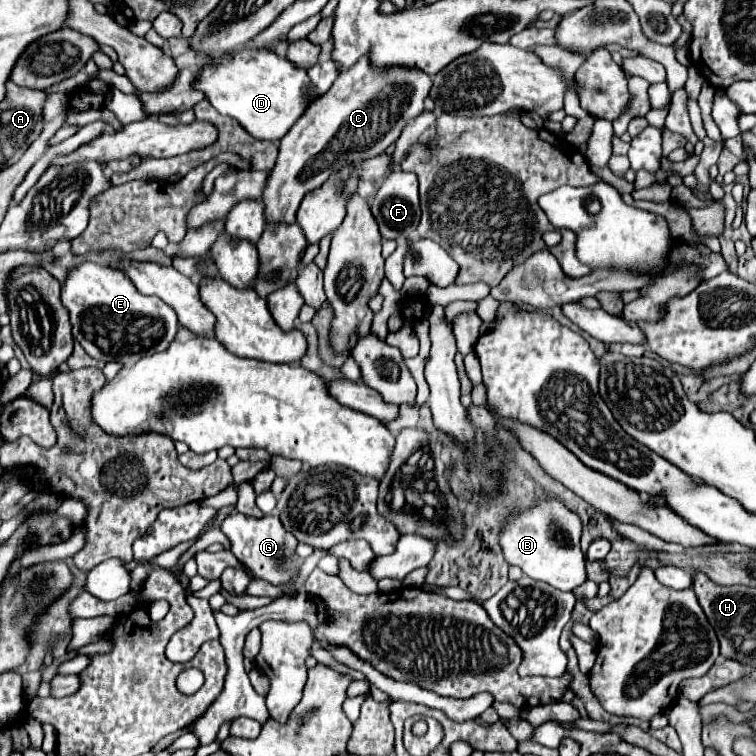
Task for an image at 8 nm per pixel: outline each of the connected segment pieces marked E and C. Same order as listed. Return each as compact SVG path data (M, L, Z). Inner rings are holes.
M81 263L73 273L69 273L67 281L61 287L61 301L69 309L71 315L71 325L73 325L73 337L81 343L81 347L99 361L119 361L123 365L133 365L137 363L143 355L153 355L159 351L165 351L167 345L175 339L179 321L177 313L163 303L157 297L147 297L137 291L137 287L131 283L131 279L115 271L111 267L101 267L97 263Z
M363 55L357 61L357 65L341 71L341 75L335 79L331 89L327 93L323 93L321 97L317 97L303 111L303 115L293 123L293 127L287 131L287 135L281 139L277 165L269 173L269 181L267 181L267 187L263 193L267 221L293 223L299 201L309 191L321 187L323 181L327 181L331 175L335 175L343 167L347 167L355 161L365 161L365 159L385 153L385 149L397 141L401 129L411 119L415 119L419 113L423 113L423 101L429 95L429 89L431 89L431 79L421 69L417 69L417 67L377 69L371 65L369 55Z

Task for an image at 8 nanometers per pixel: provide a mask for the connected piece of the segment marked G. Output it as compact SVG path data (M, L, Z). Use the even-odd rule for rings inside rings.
M231 511L221 523L221 531L229 537L231 551L241 563L245 563L245 567L249 569L249 573L253 573L255 579L265 579L273 585L279 585L291 581L297 575L297 539L281 525L275 515L265 515L257 519L239 511Z

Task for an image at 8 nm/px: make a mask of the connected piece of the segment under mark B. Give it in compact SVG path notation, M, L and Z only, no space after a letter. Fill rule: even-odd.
M541 501L533 509L515 515L501 531L501 547L509 565L517 565L525 575L549 583L561 591L573 591L587 581L585 561L579 547L581 521L565 509L561 501Z

